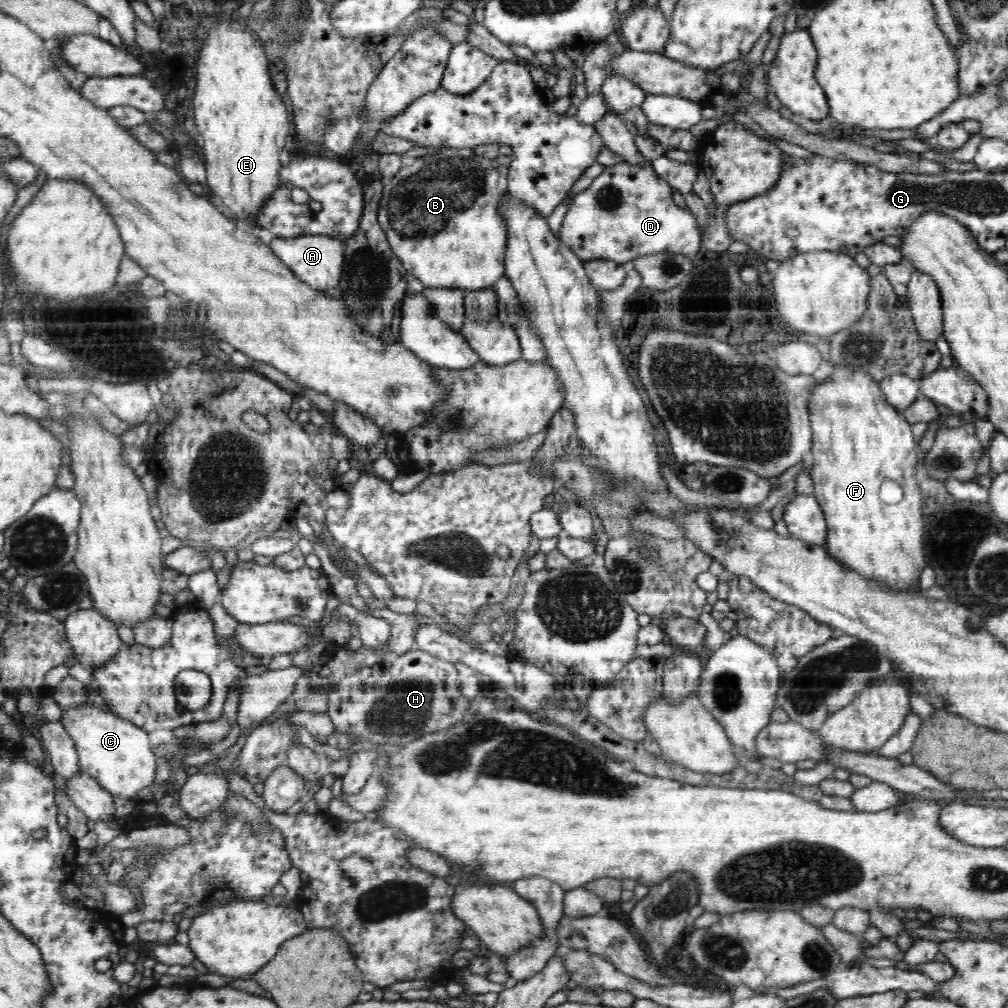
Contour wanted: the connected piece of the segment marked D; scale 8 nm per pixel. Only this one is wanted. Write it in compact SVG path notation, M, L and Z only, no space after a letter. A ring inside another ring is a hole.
M622 162L616 166L604 167L592 184L571 200L560 228L559 239L574 251L582 263L610 260L623 265L659 252L672 252L683 256L696 254L702 247L700 227L690 211L674 204L673 191L671 186L656 174L652 162L643 165Z

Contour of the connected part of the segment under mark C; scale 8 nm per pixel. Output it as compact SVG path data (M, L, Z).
M90 702L63 711L60 722L75 743L82 771L95 778L104 790L115 798L128 800L146 786L154 784L158 762L145 730L110 711L95 708Z

